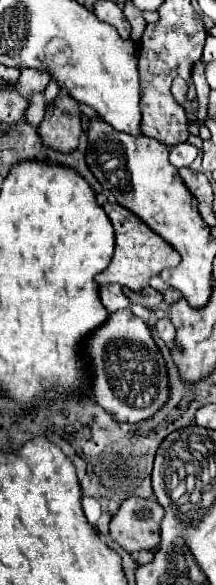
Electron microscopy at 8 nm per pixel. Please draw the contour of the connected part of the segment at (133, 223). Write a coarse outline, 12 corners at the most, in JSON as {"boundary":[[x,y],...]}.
{"boundary":[[108,204],[116,250],[94,278],[140,290],[180,254],[134,212]]}

